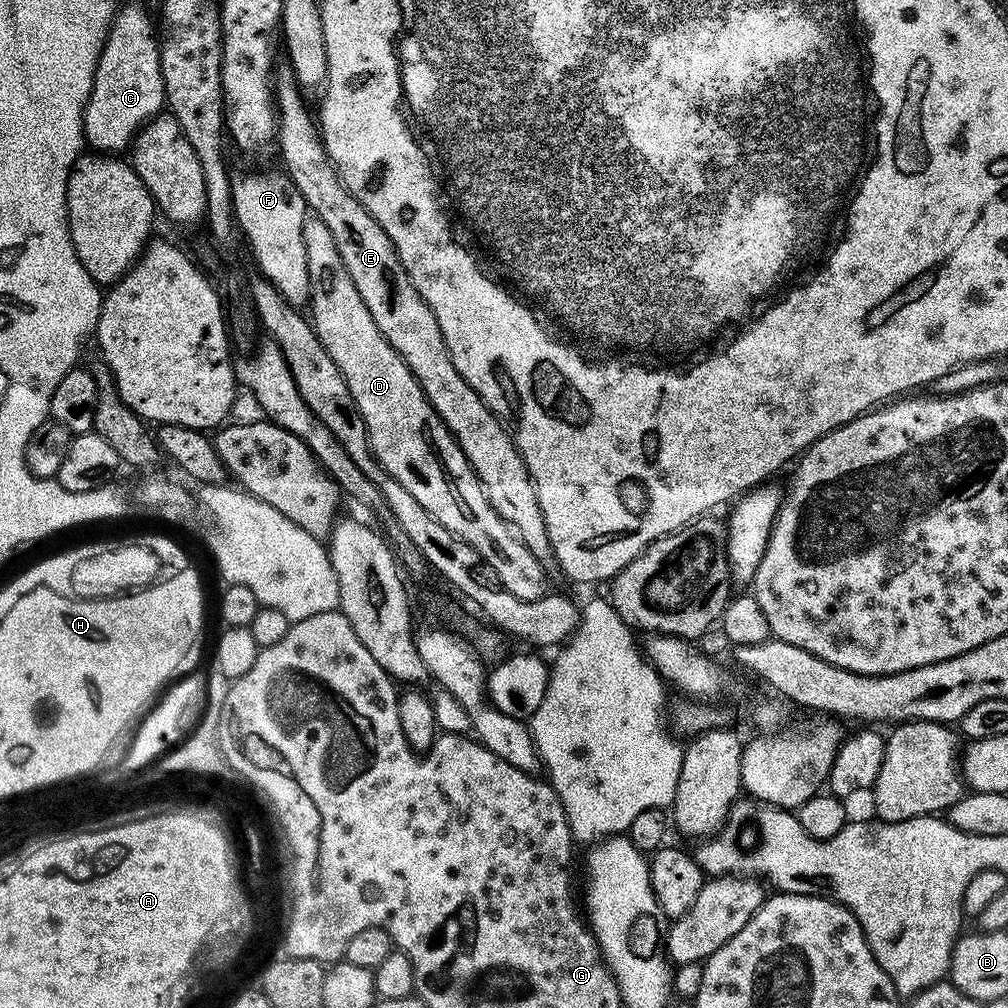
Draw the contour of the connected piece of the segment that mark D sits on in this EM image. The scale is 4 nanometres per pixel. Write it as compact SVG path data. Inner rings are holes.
M309 215L302 226L302 242L306 244L306 270L310 276L310 321L320 345L330 354L330 358L338 366L342 378L346 378L346 386L350 386L350 394L354 394L354 402L366 422L368 441L376 460L406 491L450 534L462 538L476 551L485 565L492 567L492 572L497 576L499 587L506 589L514 598L523 600L536 600L545 595L544 567L537 562L534 554L526 550L520 537L509 528L508 523L497 514L490 506L486 494L480 485L480 479L474 474L466 454L457 446L456 439L448 433L448 427L442 418L430 406L422 386L410 374L406 362L382 338L382 330L374 326L374 318L370 318L370 310L366 310L366 302L358 295L358 286L346 274L346 266L342 266L342 254L338 254L338 246L334 246L334 234L318 217Z

